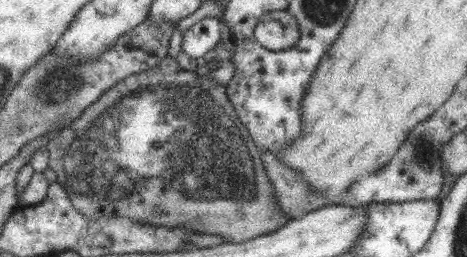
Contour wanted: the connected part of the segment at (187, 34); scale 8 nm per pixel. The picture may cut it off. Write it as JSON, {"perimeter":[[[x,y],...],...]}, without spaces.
{"perimeter":[[[205,17],[191,25],[181,35],[181,50],[190,59],[204,56],[219,42],[219,20],[216,17]]]}

